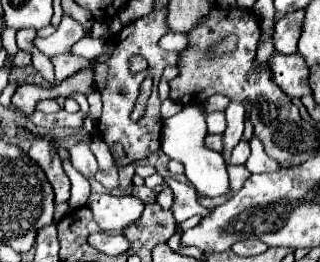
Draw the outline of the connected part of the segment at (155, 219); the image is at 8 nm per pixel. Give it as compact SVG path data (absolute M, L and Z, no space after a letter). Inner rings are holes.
M155 204L155 206L147 206L139 226L177 226L177 222L171 216L171 212L165 212L161 210L159 204Z

